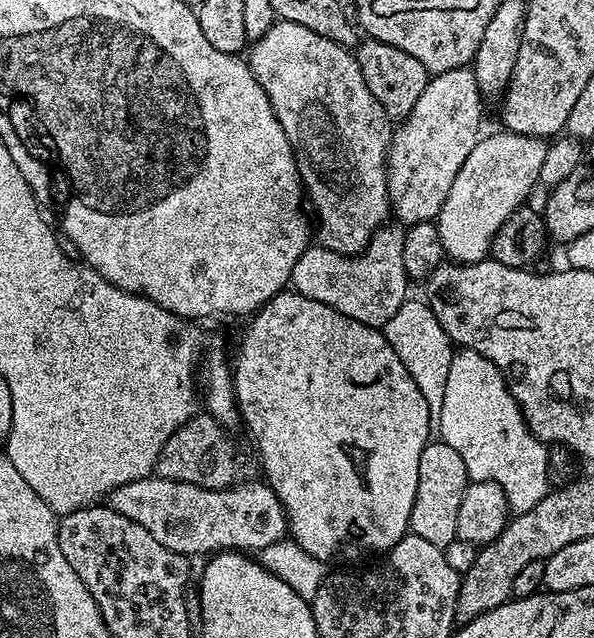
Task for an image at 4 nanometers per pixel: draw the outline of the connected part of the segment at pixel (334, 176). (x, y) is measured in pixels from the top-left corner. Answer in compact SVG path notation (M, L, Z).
M281 20L275 21L274 26L268 28L268 32L264 32L264 36L253 39L248 50L249 54L249 68L254 74L254 79L260 84L260 88L264 88L264 92L272 104L272 112L276 112L276 120L280 120L280 128L284 128L284 136L288 136L288 144L294 153L298 174L302 177L303 191L308 195L309 205L310 202L314 205L312 218L316 223L317 241L322 249L331 250L337 254L355 255L363 253L370 244L371 236L389 219L386 217L391 217L392 214L392 203L388 192L388 184L386 183L386 152L390 149L392 119L384 112L380 100L376 100L376 96L372 96L372 92L368 92L368 84L364 84L364 76L358 67L357 57L347 47L312 32L312 28L304 28L304 24L292 24Z

